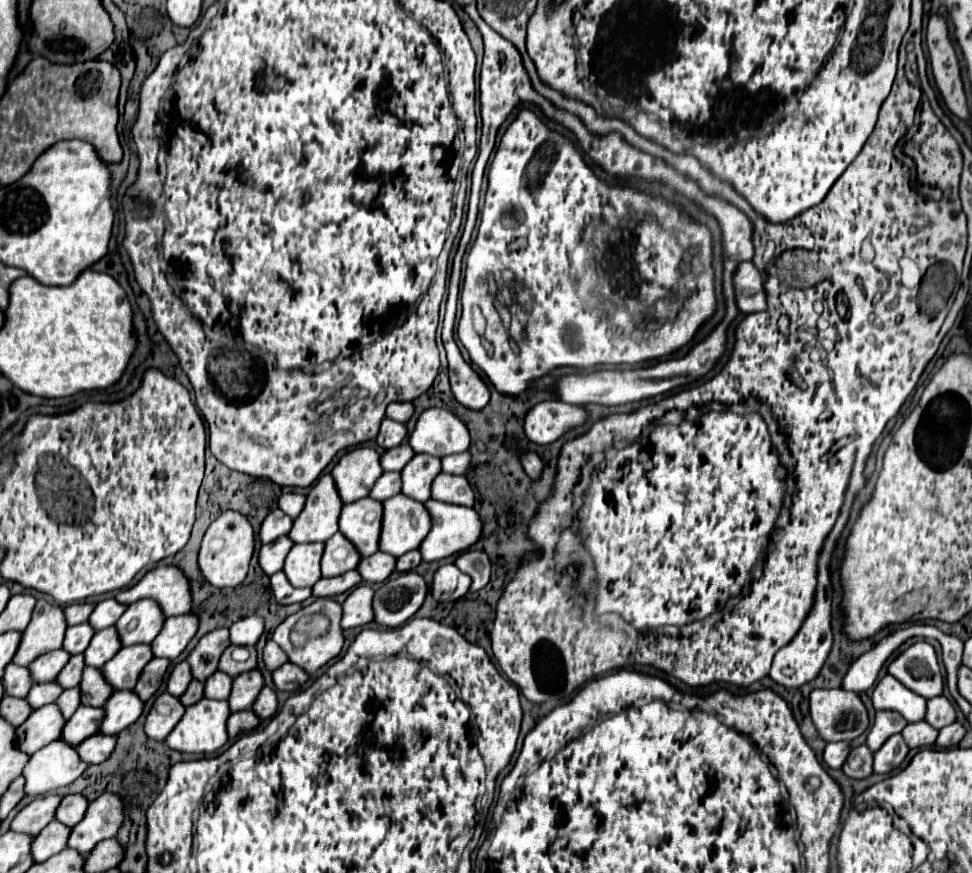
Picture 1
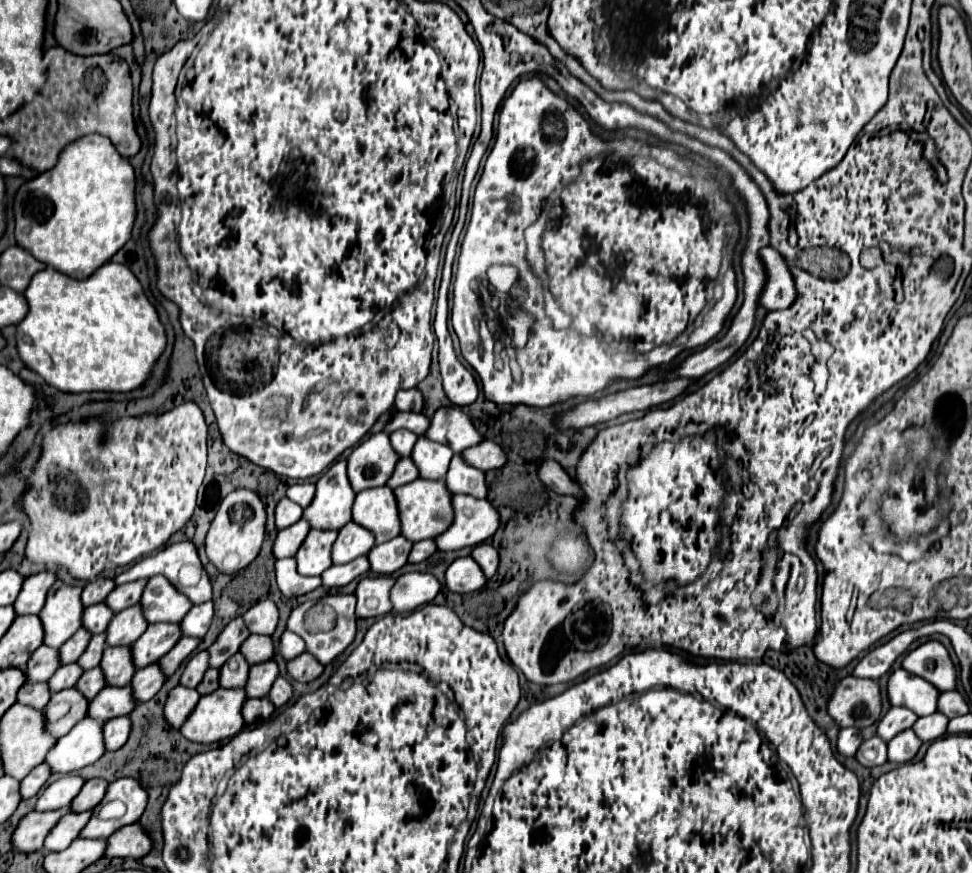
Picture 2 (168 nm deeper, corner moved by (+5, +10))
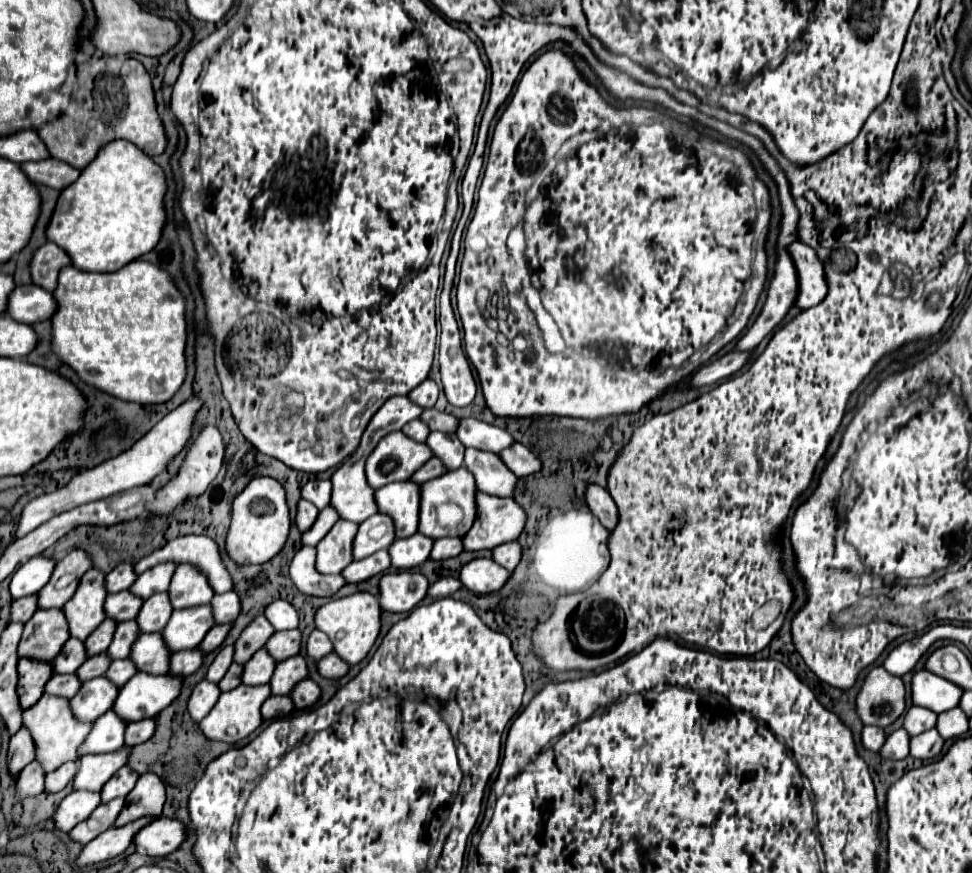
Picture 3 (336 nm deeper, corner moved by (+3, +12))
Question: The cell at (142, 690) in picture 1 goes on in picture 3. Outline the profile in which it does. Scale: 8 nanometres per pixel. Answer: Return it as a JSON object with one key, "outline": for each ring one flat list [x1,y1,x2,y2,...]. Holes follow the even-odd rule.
{"outline":[[227,624,227,626,213,626,213,628,205,634,205,638,201,640,199,650,203,650,203,652,211,652,211,650,215,650,215,648,225,640,229,628,231,628,231,624]]}

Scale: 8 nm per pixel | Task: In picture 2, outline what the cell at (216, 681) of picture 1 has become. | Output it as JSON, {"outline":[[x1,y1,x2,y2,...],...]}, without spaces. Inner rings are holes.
{"outline":[[235,654,225,666,221,668,221,678,219,684,221,688,245,688,245,680,249,678,249,662,245,656]]}

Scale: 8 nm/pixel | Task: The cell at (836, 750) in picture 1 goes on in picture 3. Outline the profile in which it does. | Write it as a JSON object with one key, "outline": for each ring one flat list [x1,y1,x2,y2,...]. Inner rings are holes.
{"outline":[[863,726,863,730,861,730,861,744,871,752,879,750,879,744,883,744,883,738,885,738,885,732,881,728]]}

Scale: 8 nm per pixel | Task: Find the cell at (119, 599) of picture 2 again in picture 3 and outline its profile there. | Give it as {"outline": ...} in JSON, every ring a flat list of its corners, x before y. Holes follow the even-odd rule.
{"outline":[[173,562,157,564,151,570,139,574,137,580,133,582,133,586,129,588,129,592,135,594,137,598,149,598,151,594,165,592,167,590,167,582,171,582,173,570,175,570,175,564]]}

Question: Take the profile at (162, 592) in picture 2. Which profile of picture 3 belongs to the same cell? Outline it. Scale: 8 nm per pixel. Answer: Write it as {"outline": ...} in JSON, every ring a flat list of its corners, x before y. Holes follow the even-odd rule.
{"outline":[[177,566,169,584,169,602,177,608,195,608,209,604,213,590,207,586,207,580,193,566]]}

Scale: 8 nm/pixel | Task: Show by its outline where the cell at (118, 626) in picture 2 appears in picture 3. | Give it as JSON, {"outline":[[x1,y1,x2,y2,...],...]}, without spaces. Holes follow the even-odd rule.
{"outline":[[167,592,161,594,153,594,151,598,147,598,135,618,139,632,147,634,147,632,161,632,163,626,167,624,169,616,171,616,173,608,169,604]]}

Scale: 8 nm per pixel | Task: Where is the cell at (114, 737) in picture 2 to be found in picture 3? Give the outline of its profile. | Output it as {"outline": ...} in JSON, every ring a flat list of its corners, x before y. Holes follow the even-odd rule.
{"outline":[[151,718,139,720,139,722,129,722,127,730,125,730,125,746,137,746,141,742,145,742,155,730,155,724]]}

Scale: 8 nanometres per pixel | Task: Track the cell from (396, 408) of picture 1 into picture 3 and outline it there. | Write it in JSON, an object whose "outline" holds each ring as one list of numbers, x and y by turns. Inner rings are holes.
{"outline":[[427,378,415,390,411,390,411,394,407,394,407,398,411,398,411,402,421,406,421,408,433,408,433,404,437,400,437,394,439,394,437,384,431,378]]}

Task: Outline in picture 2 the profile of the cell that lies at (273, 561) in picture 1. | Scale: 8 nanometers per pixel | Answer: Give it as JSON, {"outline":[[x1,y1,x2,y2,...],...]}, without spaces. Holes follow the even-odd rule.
{"outline":[[299,520,299,524,289,526,287,530,281,530,277,534,277,540,273,544,273,554,275,558,285,558,285,556,295,556,297,548,301,546,301,540,305,538,305,534,309,534,309,522,307,520]]}

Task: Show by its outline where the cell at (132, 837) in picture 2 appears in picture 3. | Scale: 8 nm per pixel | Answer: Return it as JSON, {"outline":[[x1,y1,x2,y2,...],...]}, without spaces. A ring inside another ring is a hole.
{"outline":[[155,818,133,836,135,848,145,848,147,856,167,856,185,840,185,828,171,818]]}

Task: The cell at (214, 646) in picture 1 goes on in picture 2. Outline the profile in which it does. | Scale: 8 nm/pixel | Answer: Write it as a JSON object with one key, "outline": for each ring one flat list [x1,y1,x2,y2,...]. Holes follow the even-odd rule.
{"outline":[[239,616,235,618,229,626,223,628,223,632,219,634,217,642,209,648,209,664,211,668,221,668,221,664,225,664,225,660,229,660,233,654,239,652,241,644,245,638,249,638,249,628,245,628,245,620]]}

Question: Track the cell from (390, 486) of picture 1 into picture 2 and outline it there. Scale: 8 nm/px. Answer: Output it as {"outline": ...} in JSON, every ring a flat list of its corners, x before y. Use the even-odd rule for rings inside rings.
{"outline":[[401,458,401,462,397,464,391,480,387,482,387,486,391,488,397,488,397,486,403,486,403,484,409,484,413,480,417,480,417,466,413,464,411,458]]}

